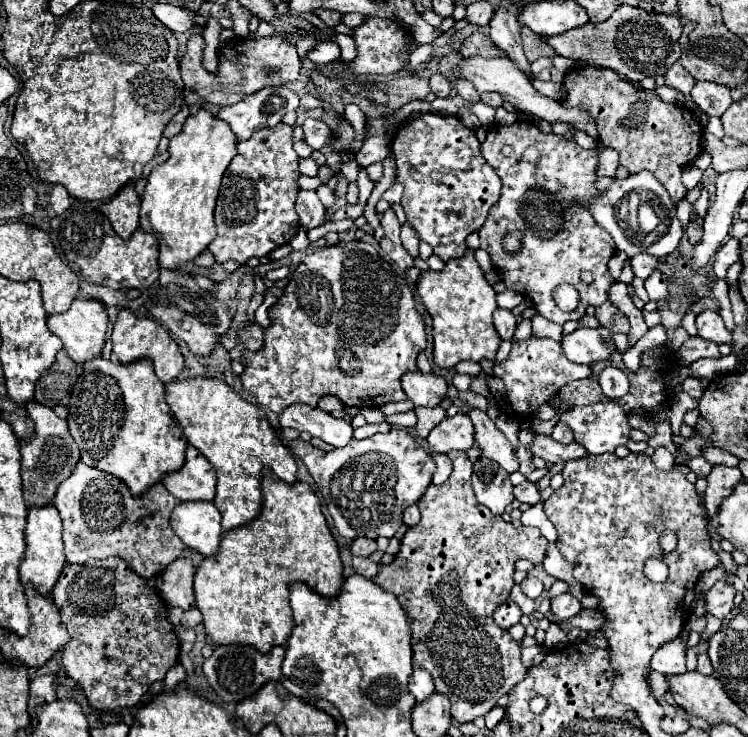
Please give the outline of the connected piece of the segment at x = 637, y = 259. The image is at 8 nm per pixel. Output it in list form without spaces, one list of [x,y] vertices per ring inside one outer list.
[[[636,254],[630,258],[630,268],[634,272],[634,276],[646,280],[650,276],[652,270],[658,268],[658,260],[654,256],[644,256],[644,254]]]

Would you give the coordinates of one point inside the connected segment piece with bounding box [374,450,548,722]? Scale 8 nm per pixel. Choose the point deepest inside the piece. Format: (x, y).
(454, 568)

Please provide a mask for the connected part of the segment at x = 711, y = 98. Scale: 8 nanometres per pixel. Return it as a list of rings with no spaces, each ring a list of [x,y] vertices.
[[[696,82],[696,86],[690,90],[690,96],[700,110],[704,110],[708,116],[718,116],[718,118],[732,104],[730,90],[720,88],[720,84],[712,82]]]

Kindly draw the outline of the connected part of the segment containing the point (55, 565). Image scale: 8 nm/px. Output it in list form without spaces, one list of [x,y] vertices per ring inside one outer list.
[[[46,504],[46,506],[32,506],[28,508],[28,522],[26,522],[26,550],[24,550],[24,560],[20,564],[20,580],[22,584],[32,582],[36,590],[40,590],[40,594],[50,594],[50,590],[54,588],[64,564],[66,564],[66,556],[64,556],[64,544],[62,544],[62,520],[60,514],[56,512],[54,504]]]

